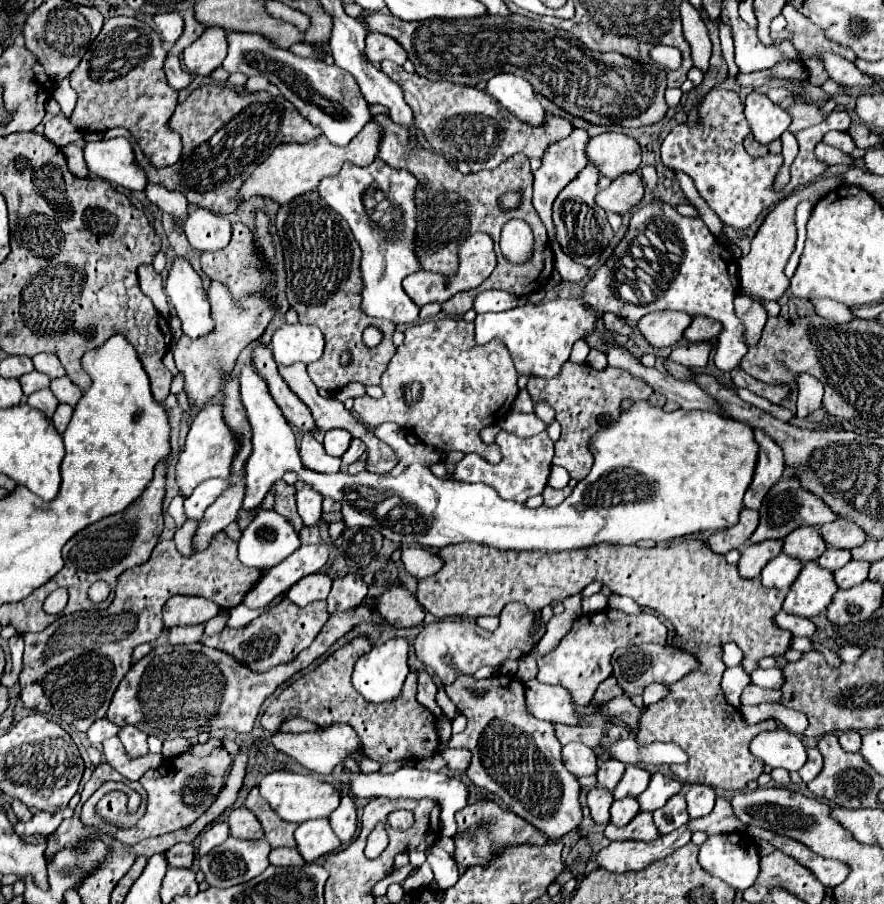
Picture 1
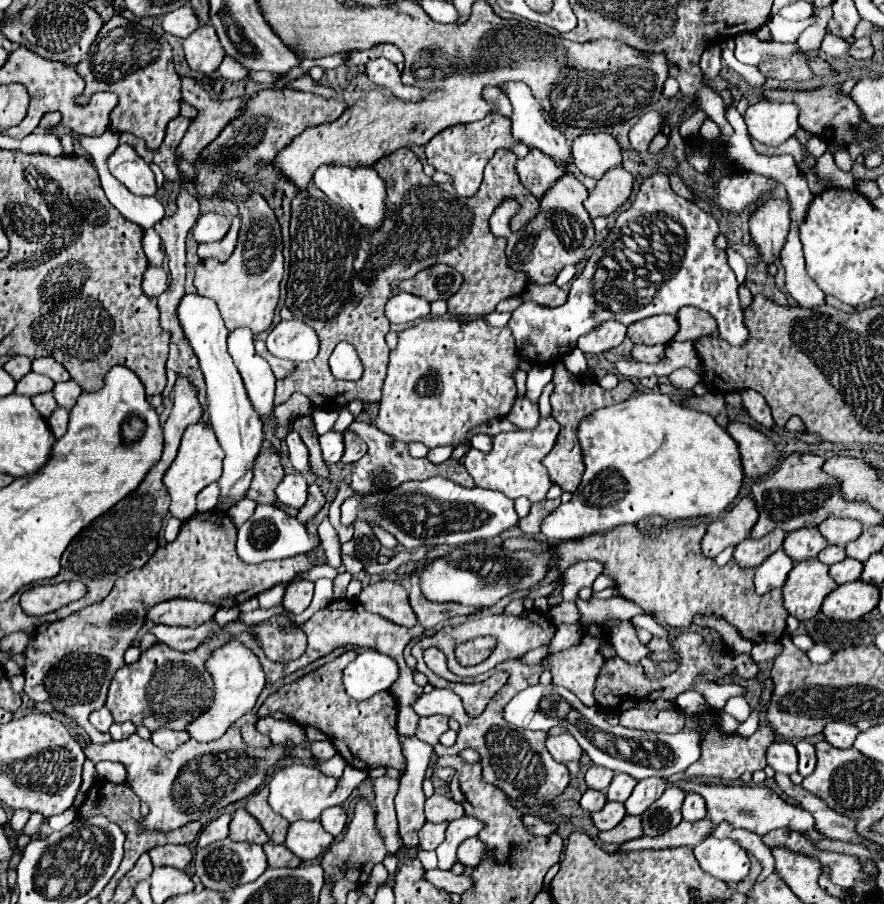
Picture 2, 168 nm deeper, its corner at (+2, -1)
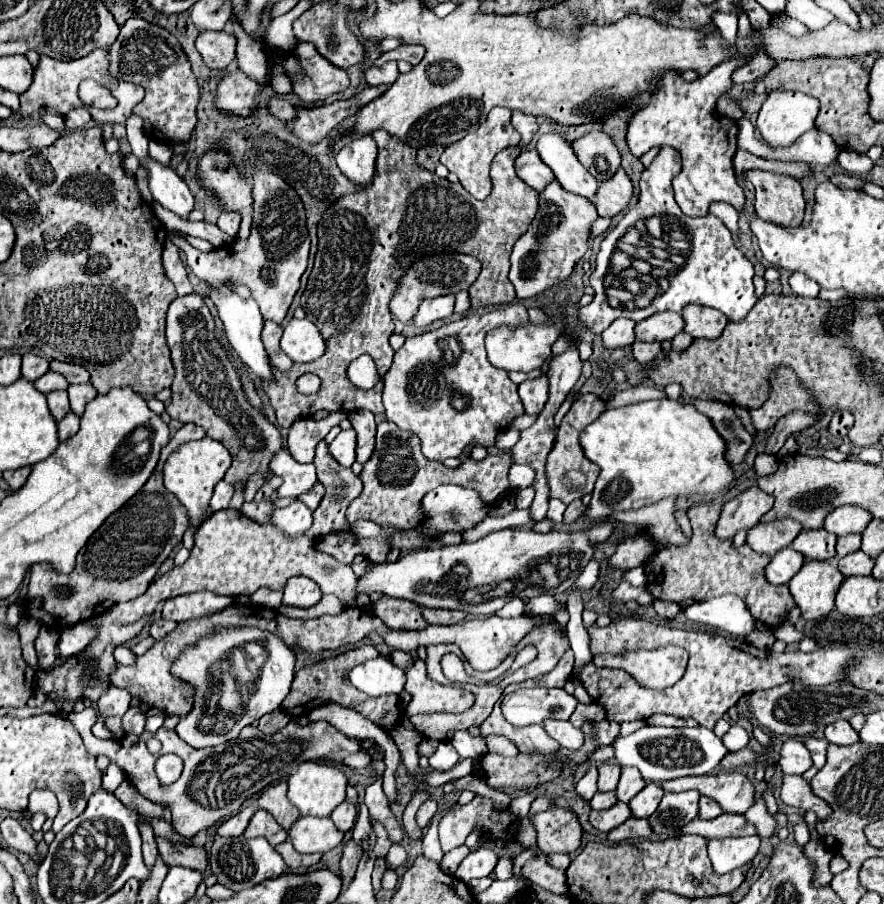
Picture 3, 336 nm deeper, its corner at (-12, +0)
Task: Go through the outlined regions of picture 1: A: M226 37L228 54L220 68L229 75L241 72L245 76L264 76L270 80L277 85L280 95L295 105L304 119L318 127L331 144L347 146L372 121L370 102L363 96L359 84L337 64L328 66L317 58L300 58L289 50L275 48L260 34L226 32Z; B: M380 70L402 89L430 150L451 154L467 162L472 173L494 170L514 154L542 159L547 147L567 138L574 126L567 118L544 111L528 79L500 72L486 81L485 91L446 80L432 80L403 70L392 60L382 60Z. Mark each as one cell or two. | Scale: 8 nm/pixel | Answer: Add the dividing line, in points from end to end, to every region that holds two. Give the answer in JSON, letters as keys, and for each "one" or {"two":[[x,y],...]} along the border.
{"A":"one","B":{"two":[[485,91],[514,115],[532,126],[544,124],[544,115],[547,112]]}}

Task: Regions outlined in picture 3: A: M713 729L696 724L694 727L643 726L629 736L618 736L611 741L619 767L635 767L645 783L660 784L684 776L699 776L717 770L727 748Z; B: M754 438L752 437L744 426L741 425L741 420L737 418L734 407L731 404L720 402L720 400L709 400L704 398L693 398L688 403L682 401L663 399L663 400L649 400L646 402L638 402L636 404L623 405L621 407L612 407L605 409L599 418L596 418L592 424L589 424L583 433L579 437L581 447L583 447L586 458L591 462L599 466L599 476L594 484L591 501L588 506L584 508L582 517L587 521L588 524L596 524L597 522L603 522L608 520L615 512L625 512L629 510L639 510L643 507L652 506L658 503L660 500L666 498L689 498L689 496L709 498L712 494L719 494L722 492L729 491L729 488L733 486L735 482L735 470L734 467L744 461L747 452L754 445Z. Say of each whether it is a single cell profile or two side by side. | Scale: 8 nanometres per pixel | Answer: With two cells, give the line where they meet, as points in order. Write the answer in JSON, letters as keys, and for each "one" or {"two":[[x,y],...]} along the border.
{"A":"one","B":{"two":[[689,401],[696,409],[710,419],[725,441],[726,458],[734,466]]}}

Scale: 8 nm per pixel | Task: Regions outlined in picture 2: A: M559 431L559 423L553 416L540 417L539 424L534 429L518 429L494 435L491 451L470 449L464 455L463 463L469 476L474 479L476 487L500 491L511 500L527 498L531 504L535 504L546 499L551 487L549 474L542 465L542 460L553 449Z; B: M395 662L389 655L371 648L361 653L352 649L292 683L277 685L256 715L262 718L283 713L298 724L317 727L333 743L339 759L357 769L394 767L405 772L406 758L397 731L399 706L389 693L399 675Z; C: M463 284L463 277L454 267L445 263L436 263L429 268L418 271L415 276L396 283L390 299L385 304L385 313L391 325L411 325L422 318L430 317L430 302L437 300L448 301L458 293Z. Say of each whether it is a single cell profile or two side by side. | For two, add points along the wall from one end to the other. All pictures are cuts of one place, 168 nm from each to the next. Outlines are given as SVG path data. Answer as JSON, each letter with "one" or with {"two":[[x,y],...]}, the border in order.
{"A":"one","B":{"two":[[358,653],[342,669],[344,690],[357,700],[365,700],[377,692],[388,690]]},"C":{"two":[[394,290],[415,294],[429,302]]}}

